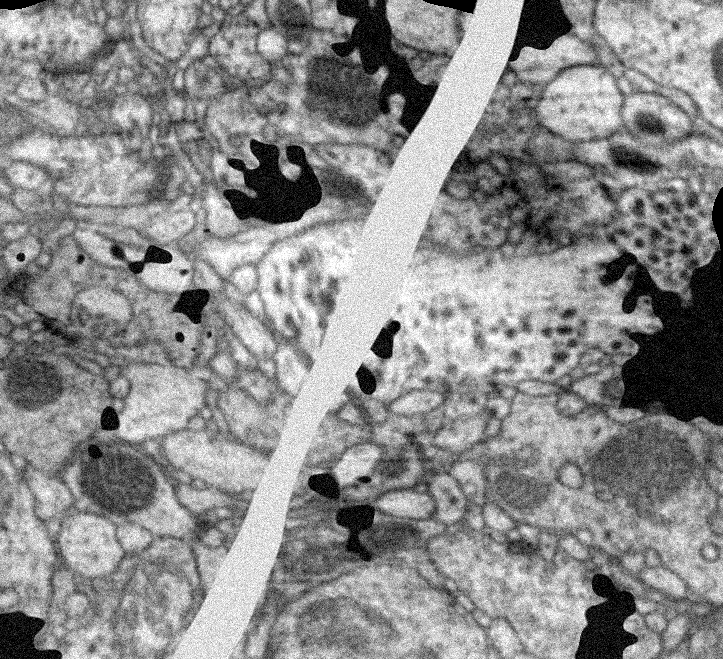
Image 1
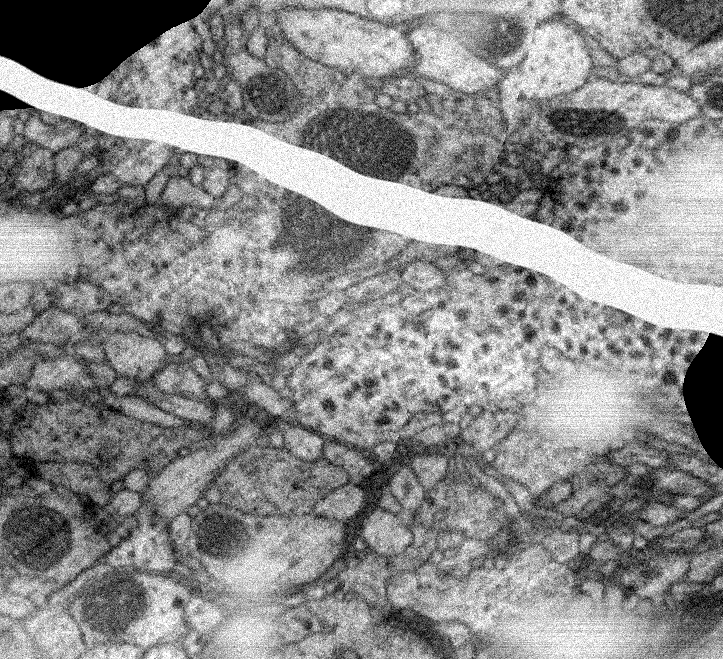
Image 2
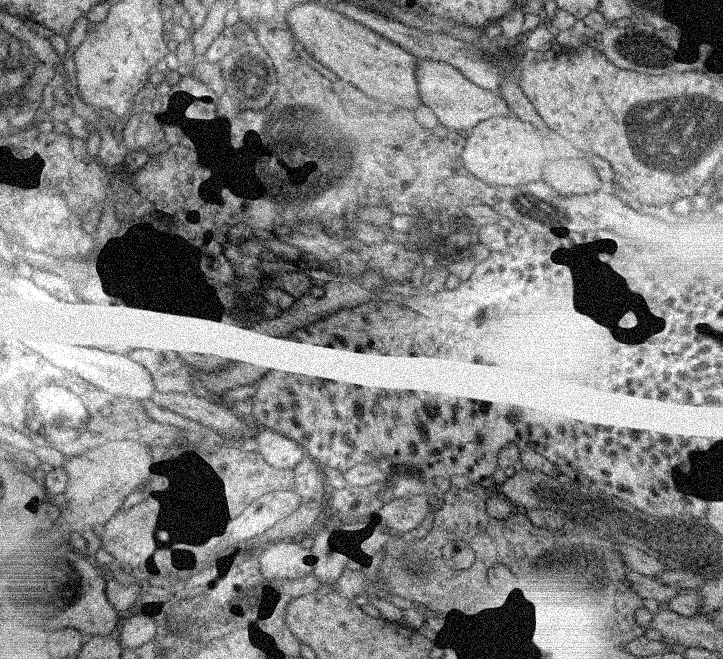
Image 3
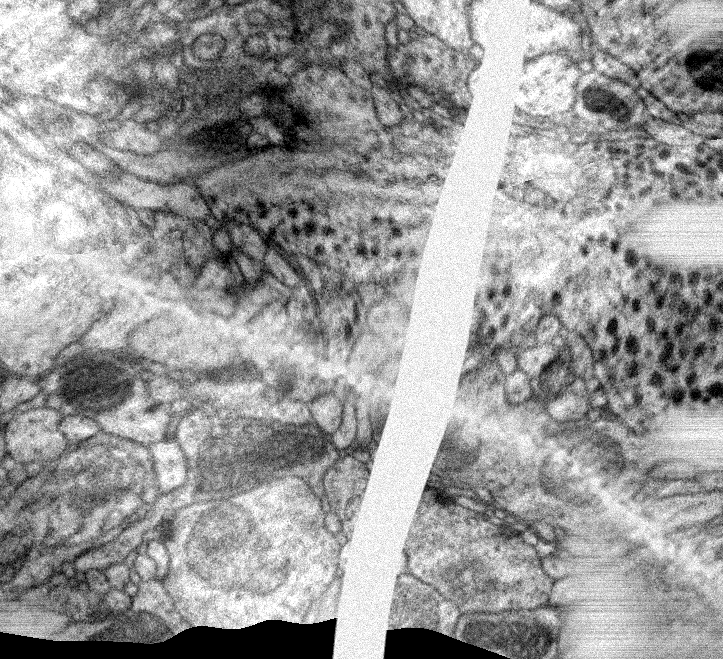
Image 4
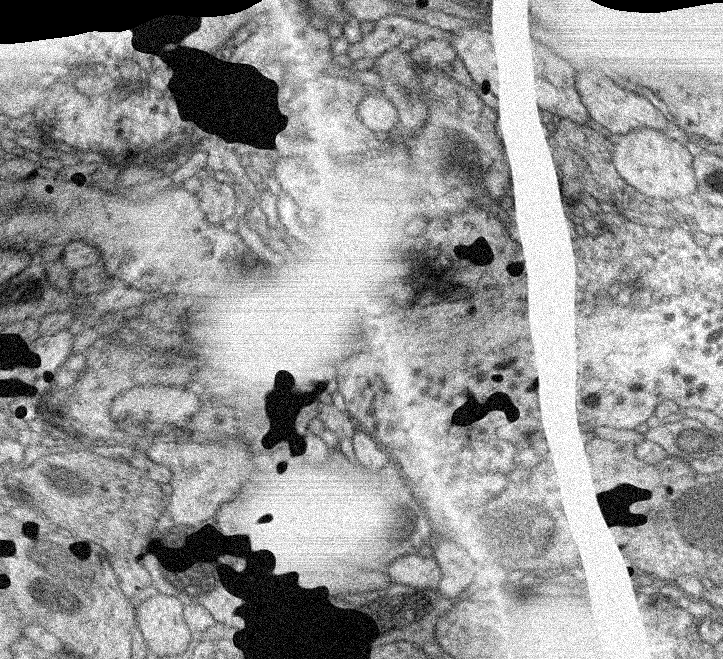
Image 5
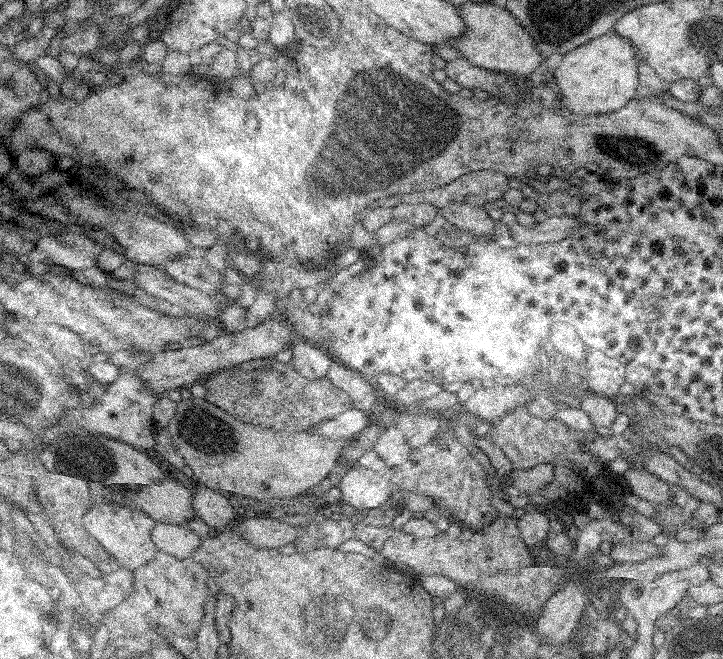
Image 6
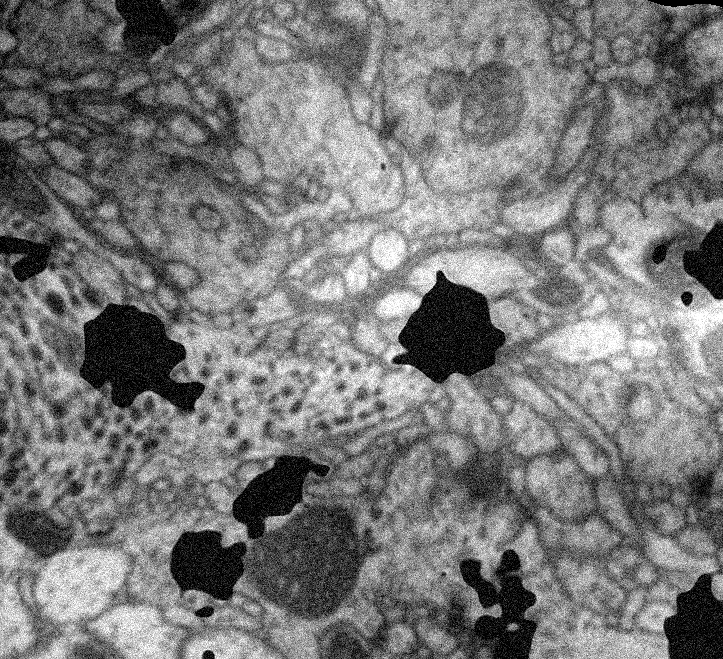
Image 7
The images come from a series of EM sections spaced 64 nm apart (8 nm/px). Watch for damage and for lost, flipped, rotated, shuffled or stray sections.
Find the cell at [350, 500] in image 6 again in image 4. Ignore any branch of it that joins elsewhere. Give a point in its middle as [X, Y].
[329, 416]

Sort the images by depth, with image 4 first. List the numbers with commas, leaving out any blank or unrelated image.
4, 5, 1, 3, 7, 2, 6

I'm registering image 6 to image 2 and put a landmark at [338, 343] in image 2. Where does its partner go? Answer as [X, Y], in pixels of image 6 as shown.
[371, 264]

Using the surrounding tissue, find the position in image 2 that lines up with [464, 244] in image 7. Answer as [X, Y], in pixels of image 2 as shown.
[290, 589]

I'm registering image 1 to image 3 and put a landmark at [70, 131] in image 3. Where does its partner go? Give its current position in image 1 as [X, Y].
[141, 87]

